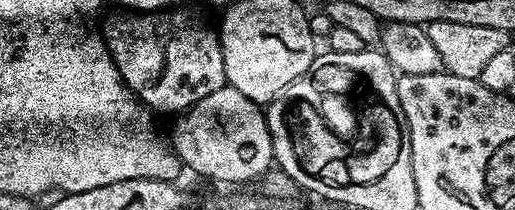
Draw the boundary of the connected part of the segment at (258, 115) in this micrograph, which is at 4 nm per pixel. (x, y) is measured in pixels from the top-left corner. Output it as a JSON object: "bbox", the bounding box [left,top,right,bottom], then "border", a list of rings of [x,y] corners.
{"bbox":[172,87,275,183],"border":[[[229,87],[212,91],[175,121],[172,148],[189,172],[191,169],[214,181],[254,183],[275,164],[263,106],[248,99],[248,95],[240,95],[240,91]]]}

